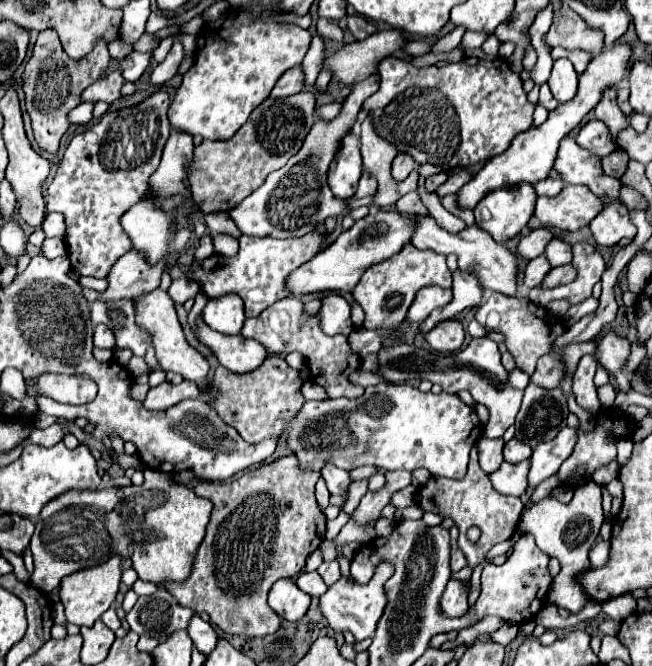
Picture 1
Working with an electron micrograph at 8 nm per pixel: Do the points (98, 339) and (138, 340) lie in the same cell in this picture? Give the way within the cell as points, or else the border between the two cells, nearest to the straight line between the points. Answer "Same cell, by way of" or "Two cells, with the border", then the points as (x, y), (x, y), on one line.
Two cells, with the border (95, 324), (103, 323), (105, 324), (105, 326), (108, 326), (115, 333), (116, 349)

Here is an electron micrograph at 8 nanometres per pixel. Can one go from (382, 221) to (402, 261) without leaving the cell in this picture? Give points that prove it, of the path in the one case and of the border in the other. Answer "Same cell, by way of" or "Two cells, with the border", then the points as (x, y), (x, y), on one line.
Two cells, with the border (351, 293), (367, 268), (394, 256), (403, 249), (405, 244), (410, 243)

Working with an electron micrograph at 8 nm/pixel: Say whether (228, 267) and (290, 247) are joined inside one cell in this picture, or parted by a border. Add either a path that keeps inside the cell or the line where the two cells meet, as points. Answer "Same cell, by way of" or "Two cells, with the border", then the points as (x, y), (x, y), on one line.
Same cell, by way of (260, 253)

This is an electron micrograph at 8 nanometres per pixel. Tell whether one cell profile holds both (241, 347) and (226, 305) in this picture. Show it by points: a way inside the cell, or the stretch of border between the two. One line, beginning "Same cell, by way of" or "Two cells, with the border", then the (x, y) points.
Two cells, with the border (202, 317), (204, 323), (209, 328), (212, 328), (213, 330), (220, 332), (221, 334), (237, 335), (240, 333)

